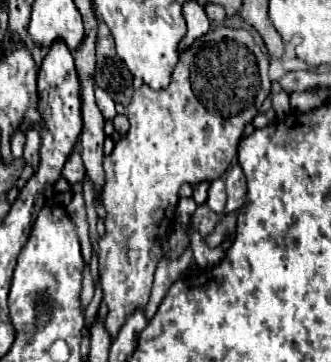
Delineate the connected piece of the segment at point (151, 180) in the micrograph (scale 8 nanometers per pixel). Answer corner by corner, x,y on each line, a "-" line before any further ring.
216,26
180,54
168,88
152,90
150,86
140,86
134,92
128,106
130,130
114,146
110,156
104,158
106,184
102,190
102,204
106,208
106,236
98,240
98,272
104,302
108,306
106,330
110,336
118,334
126,316
136,308
146,306
150,298
154,270
162,258
162,240
174,222
180,186
186,182
192,186
212,182
228,170
244,134
244,126
260,112
264,98
270,94
270,86
268,56
254,42
252,34
242,28
234,30
228,26

